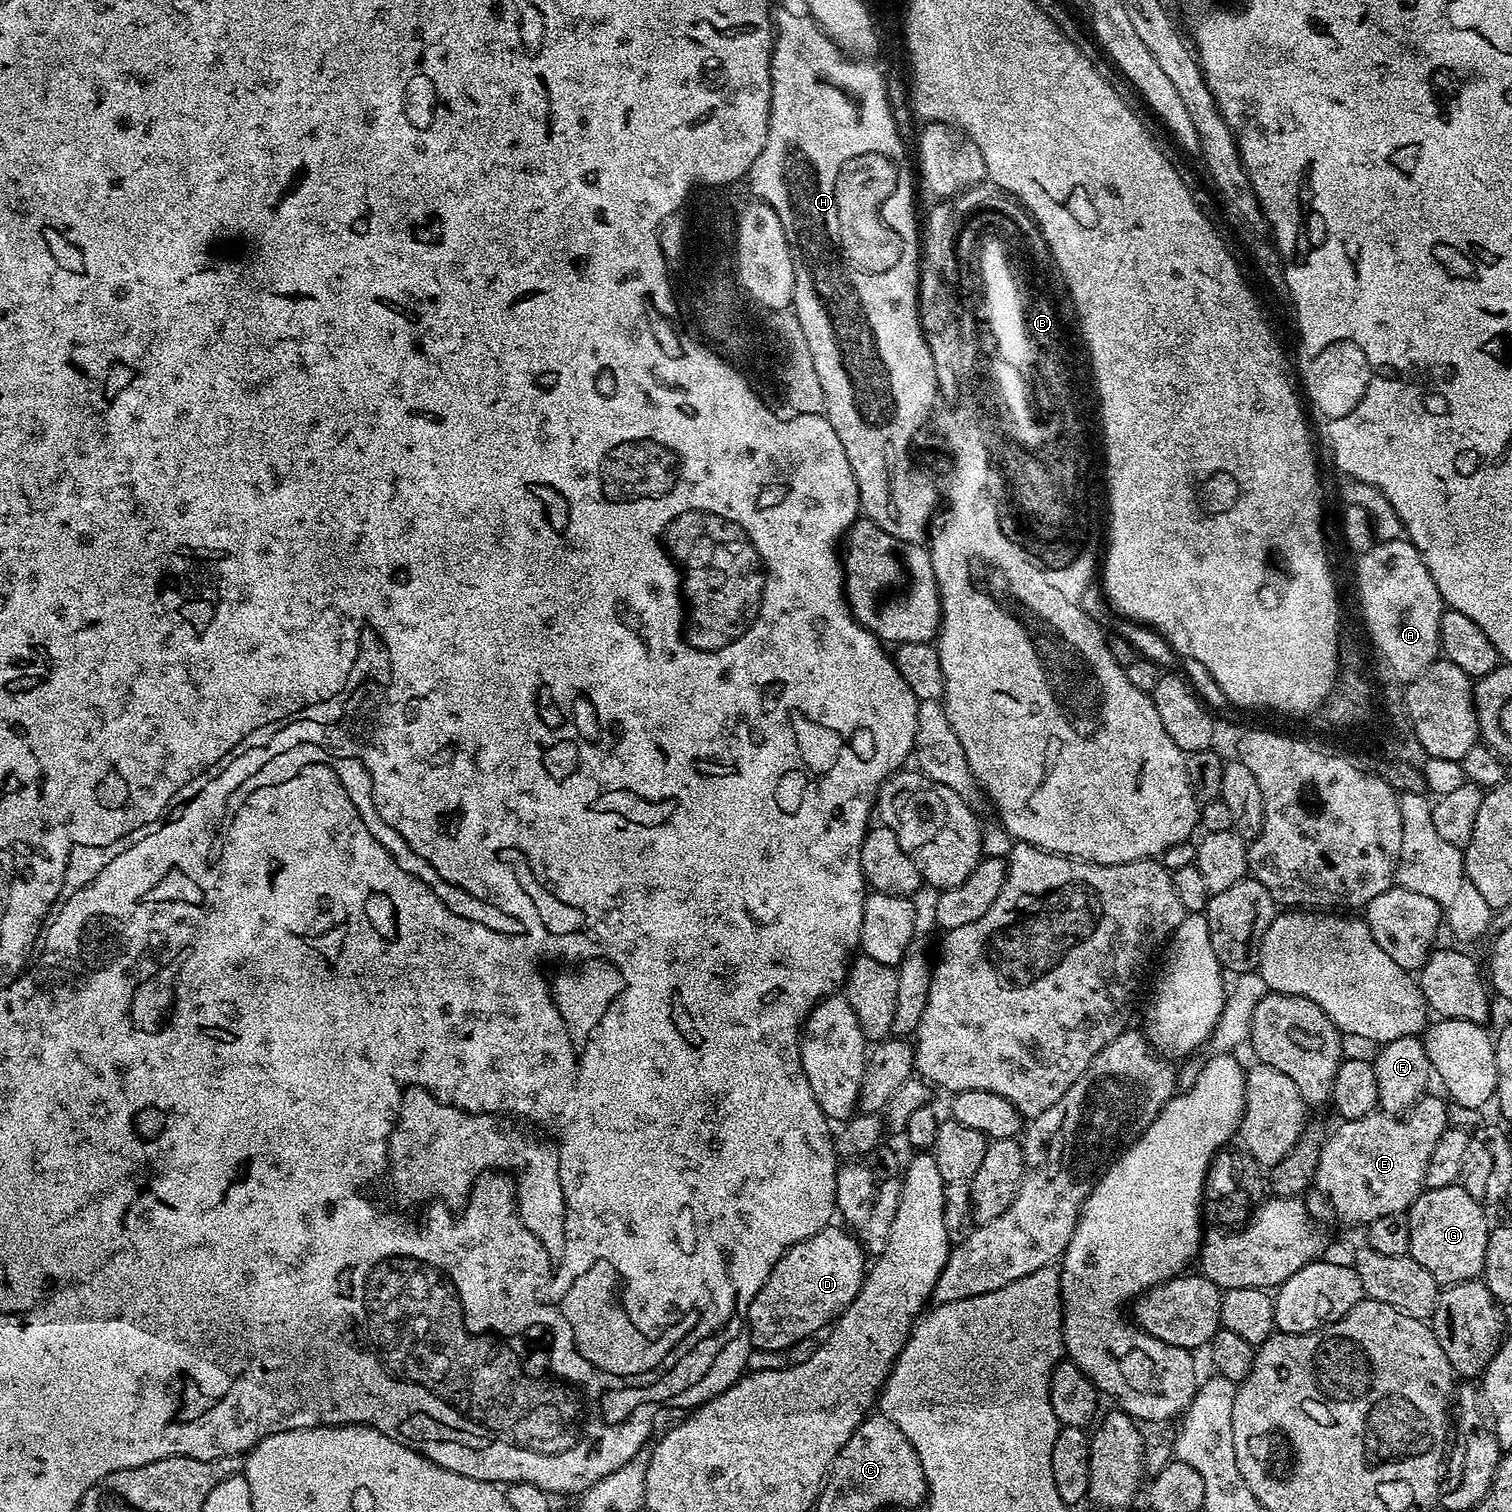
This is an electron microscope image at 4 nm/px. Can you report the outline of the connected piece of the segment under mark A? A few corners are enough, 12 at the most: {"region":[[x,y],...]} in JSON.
{"region":[[1407,538],[1359,553],[1367,639],[1397,681],[1440,655],[1446,605]]}

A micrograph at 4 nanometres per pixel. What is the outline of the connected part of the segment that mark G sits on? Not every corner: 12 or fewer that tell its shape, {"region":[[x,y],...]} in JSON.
{"region":[[1459,1183],[1406,1213],[1408,1255],[1441,1286],[1484,1270],[1485,1205]]}

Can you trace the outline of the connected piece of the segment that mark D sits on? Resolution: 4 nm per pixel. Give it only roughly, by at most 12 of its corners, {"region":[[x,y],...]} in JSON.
{"region":[[837,1226],[798,1242],[752,1304],[746,1336],[784,1352],[827,1329],[866,1275]]}

